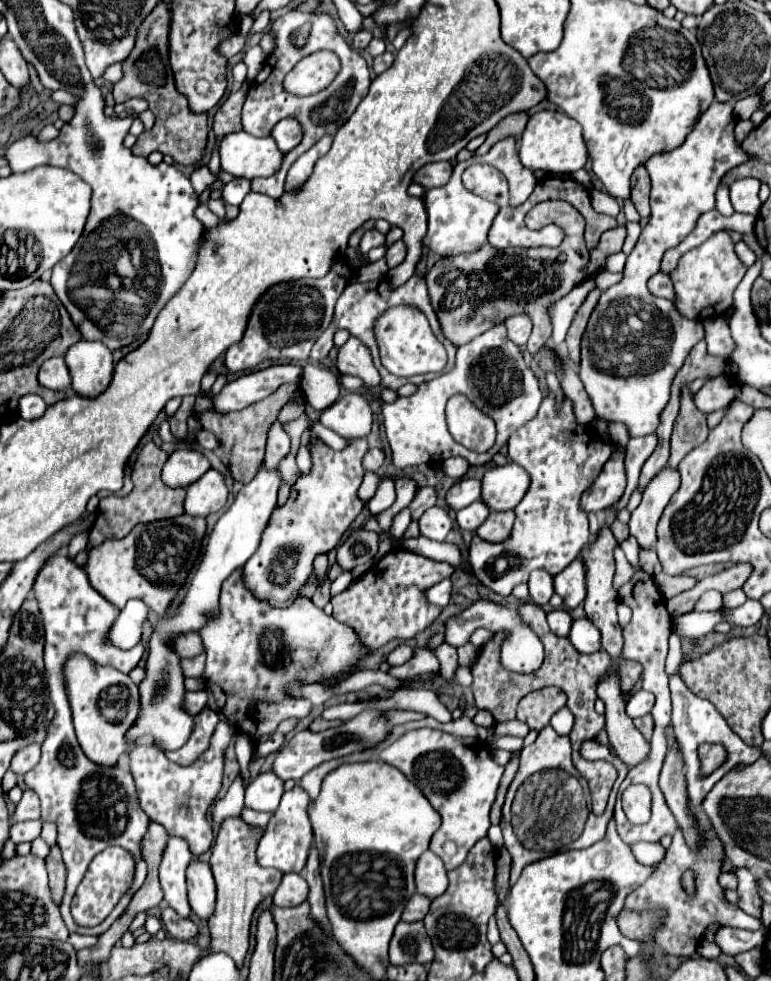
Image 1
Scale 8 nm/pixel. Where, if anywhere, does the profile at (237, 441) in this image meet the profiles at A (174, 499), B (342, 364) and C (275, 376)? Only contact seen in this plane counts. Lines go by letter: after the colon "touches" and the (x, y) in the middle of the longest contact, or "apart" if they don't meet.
A: apart
B: apart
C: touches (256, 401)

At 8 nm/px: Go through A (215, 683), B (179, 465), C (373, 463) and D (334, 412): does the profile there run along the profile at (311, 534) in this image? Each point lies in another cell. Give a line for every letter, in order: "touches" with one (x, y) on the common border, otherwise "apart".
A: touches (264, 599)
B: apart
C: touches (362, 459)
D: touches (358, 438)

